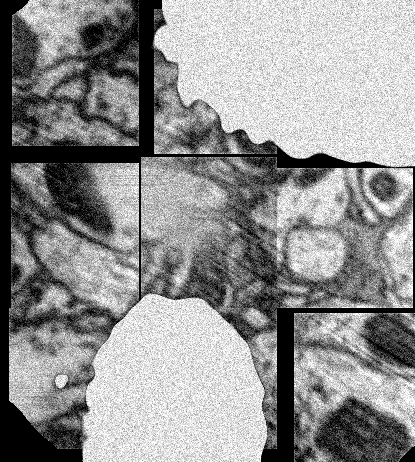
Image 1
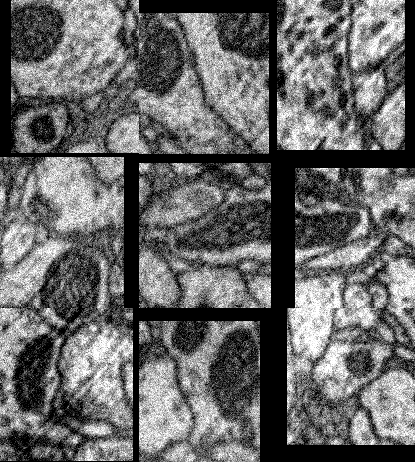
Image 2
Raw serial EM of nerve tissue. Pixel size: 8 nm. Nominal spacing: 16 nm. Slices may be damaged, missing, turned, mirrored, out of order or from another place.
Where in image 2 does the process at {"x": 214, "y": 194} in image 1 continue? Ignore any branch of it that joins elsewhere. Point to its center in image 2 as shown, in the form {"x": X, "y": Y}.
{"x": 152, "y": 279}

